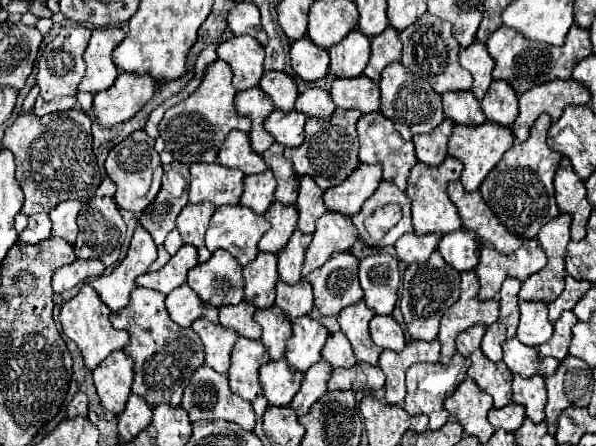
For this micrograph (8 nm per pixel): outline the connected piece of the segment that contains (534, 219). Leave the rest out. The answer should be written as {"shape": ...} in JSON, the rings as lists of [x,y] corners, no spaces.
{"shape":[[[539,116],[539,120],[531,128],[529,138],[523,144],[515,144],[511,150],[507,150],[501,162],[487,174],[487,178],[479,188],[485,204],[493,210],[499,222],[511,234],[519,236],[523,242],[537,238],[541,226],[545,226],[549,220],[559,216],[553,194],[553,176],[561,156],[549,150],[549,146],[545,144],[549,126],[551,126],[551,118]]]}

